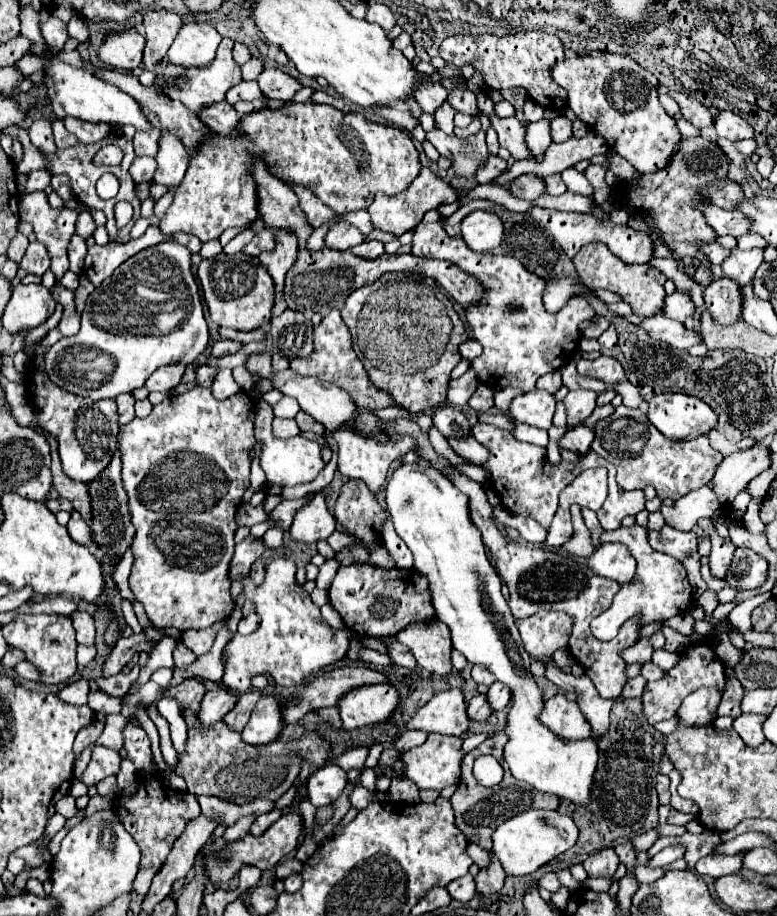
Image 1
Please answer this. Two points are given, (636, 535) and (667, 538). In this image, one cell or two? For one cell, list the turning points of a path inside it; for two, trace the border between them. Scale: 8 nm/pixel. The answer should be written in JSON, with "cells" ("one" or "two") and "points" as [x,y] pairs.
{"cells":"two","points":[[650,531],[650,545],[655,550],[676,558],[686,568],[689,582],[694,590],[695,600]]}

